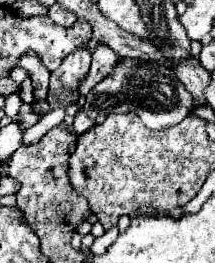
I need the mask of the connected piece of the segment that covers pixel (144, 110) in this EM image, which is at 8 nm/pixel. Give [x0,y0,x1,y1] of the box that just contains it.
[84,59,196,131]

